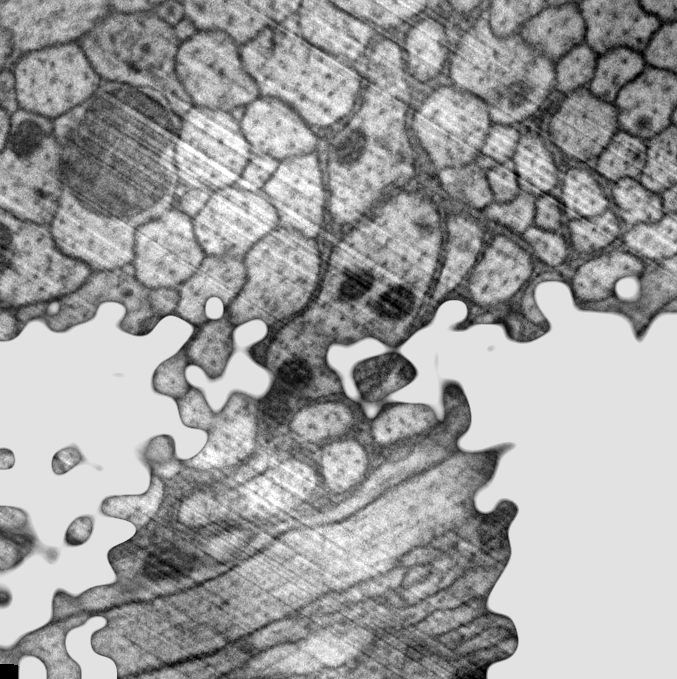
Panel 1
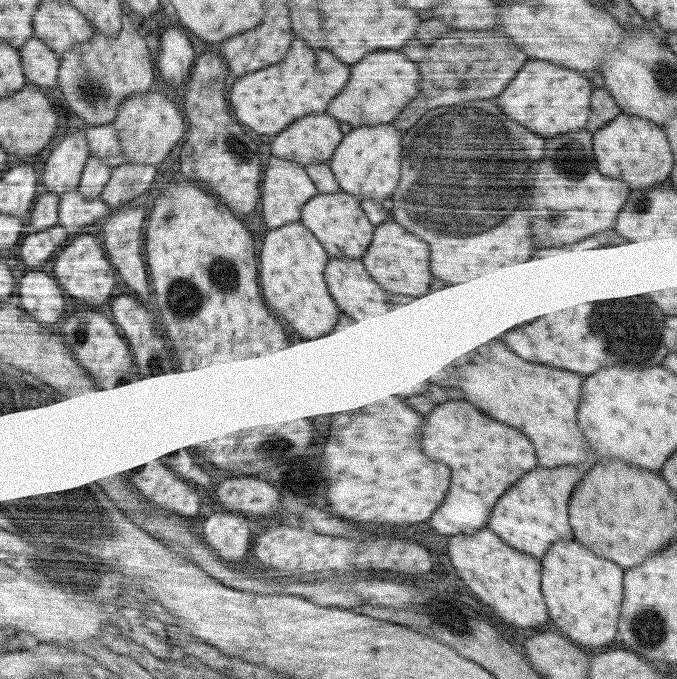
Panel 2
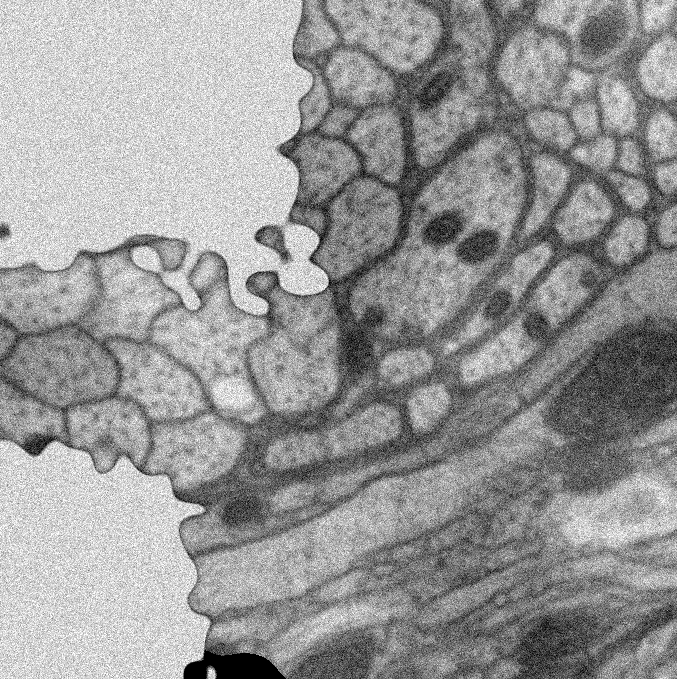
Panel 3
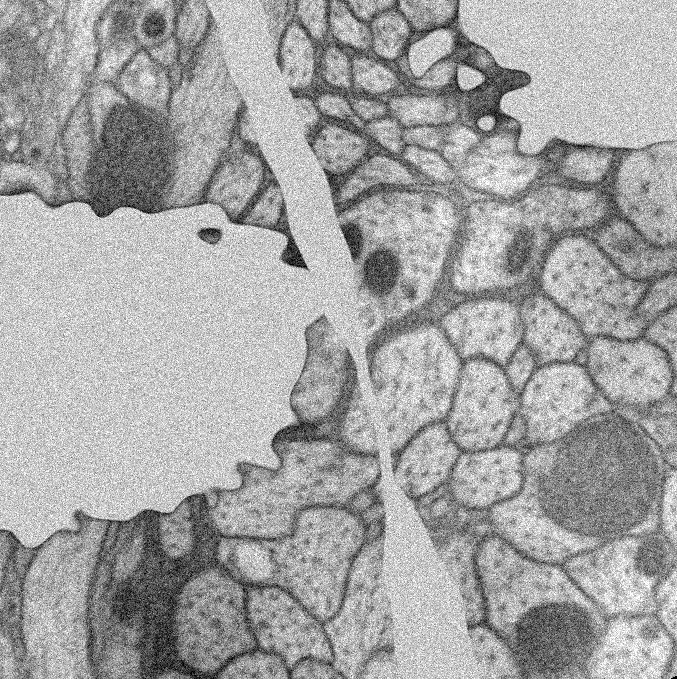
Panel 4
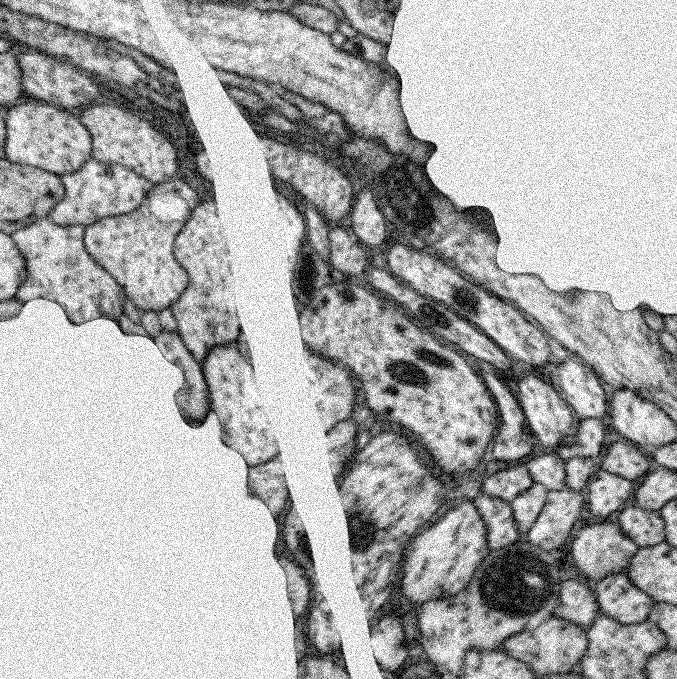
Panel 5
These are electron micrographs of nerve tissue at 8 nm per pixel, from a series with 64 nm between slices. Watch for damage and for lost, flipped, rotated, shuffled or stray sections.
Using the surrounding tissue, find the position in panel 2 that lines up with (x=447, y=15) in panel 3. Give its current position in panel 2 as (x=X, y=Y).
(x=227, y=83)

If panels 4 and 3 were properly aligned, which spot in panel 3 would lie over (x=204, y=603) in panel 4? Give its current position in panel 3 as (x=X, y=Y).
(x=211, y=452)

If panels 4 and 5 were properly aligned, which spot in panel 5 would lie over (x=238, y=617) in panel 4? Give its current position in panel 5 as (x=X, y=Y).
(x=126, y=160)

